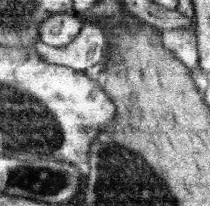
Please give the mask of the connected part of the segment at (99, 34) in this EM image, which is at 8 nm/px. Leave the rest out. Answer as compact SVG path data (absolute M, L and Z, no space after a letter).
M90 16L81 21L80 34L68 46L48 46L41 39L34 48L49 64L85 72L103 60L107 48L106 36L105 26L99 19Z

